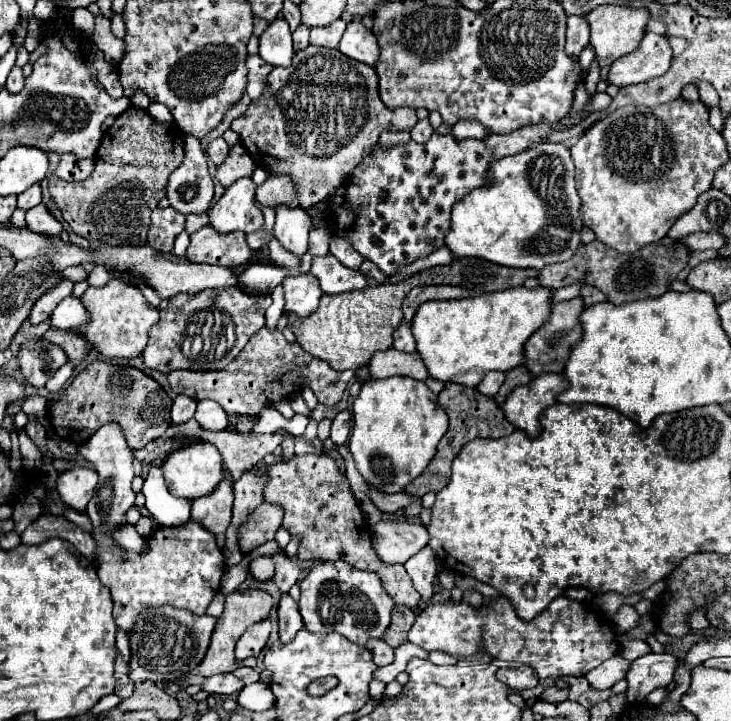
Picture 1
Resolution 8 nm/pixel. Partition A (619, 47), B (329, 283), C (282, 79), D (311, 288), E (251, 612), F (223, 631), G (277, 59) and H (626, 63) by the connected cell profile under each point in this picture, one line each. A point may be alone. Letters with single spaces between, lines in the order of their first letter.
A
B
C
D
E F
G
H

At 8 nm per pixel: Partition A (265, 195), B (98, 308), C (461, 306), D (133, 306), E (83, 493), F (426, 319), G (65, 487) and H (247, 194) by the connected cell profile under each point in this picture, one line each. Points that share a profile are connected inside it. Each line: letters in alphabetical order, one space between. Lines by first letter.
A
B D
C F
E G
H

